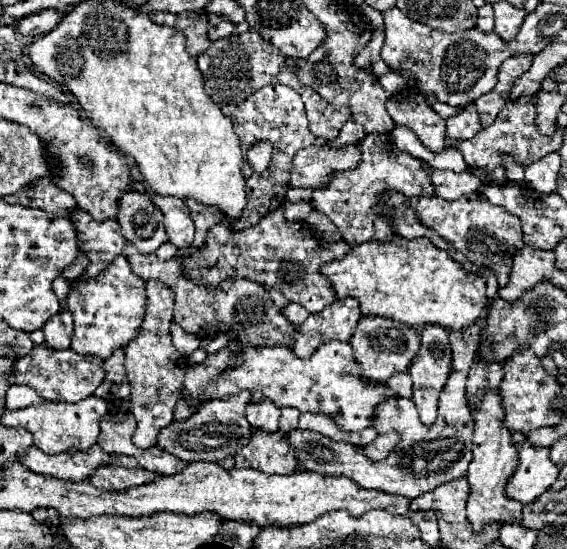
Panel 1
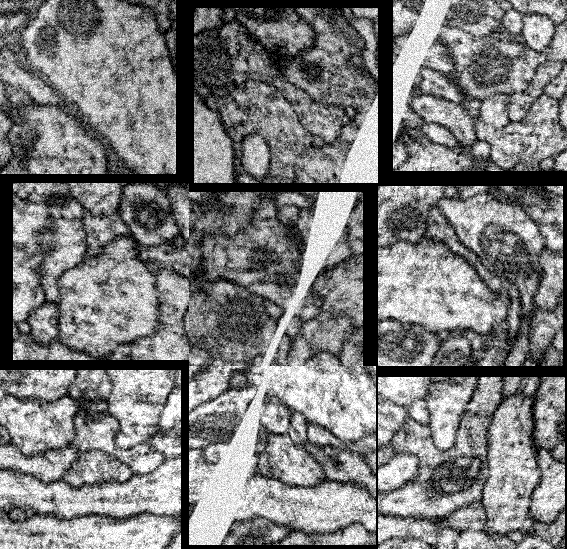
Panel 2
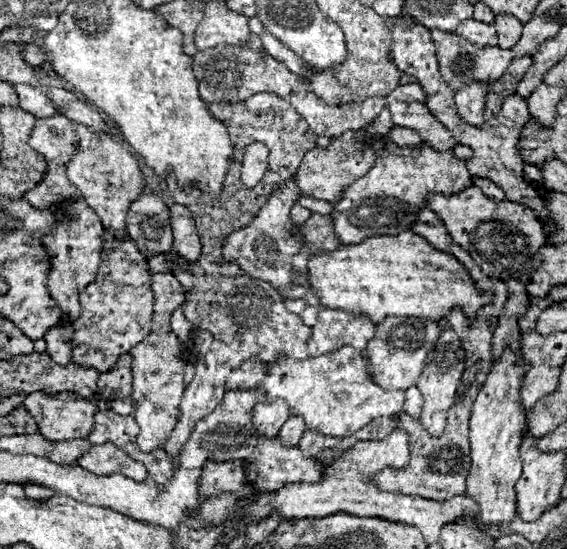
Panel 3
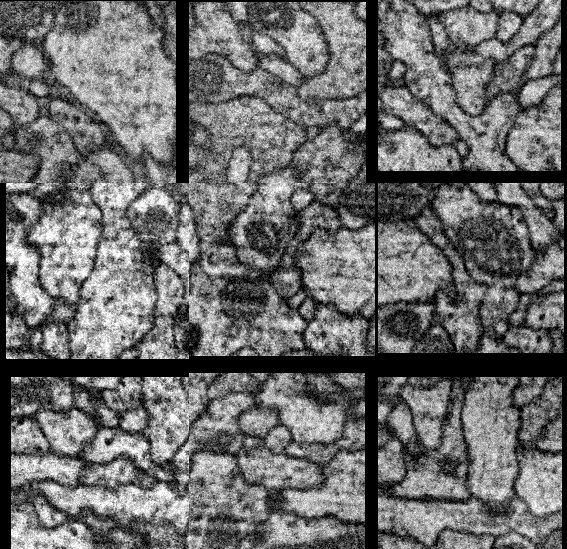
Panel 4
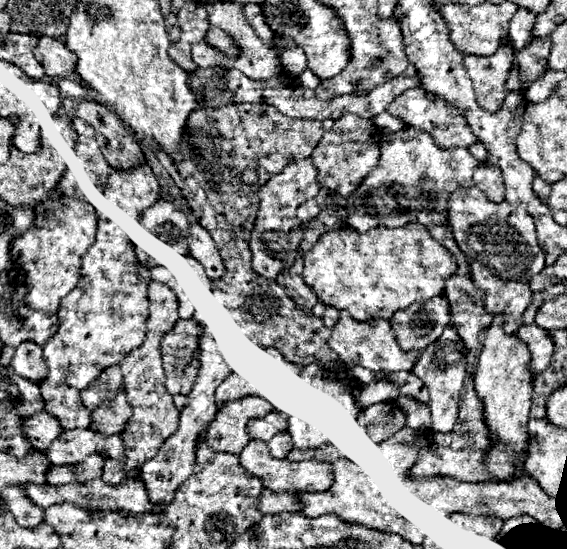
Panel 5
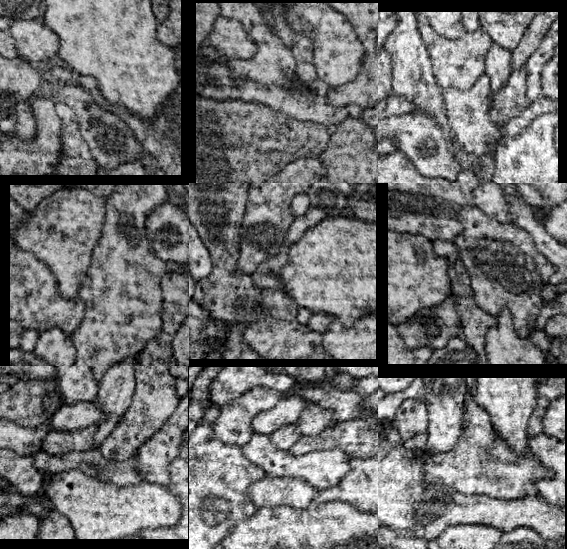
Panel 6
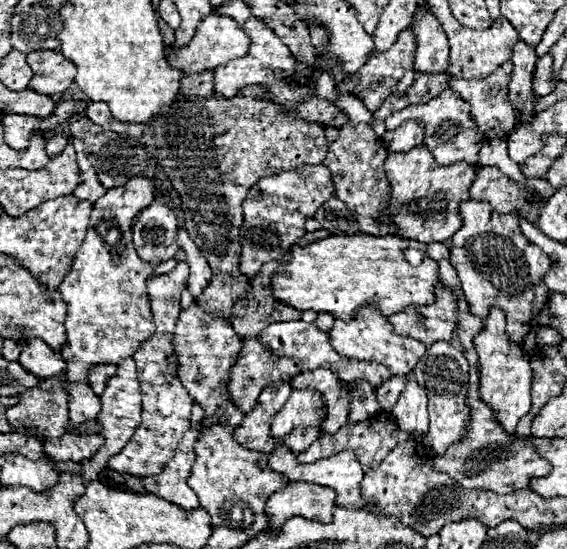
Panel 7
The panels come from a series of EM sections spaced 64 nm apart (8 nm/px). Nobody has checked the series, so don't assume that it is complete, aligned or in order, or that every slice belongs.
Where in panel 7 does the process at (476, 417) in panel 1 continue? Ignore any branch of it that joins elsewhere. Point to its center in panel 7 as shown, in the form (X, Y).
(506, 377)

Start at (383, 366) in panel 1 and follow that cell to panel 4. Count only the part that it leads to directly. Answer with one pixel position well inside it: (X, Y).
(396, 328)

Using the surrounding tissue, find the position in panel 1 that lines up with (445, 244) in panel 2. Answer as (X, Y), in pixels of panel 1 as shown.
(424, 243)

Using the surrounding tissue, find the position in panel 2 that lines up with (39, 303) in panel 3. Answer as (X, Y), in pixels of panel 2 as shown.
(19, 287)

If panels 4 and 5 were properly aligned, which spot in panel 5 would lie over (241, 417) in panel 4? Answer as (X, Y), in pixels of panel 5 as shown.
(247, 420)

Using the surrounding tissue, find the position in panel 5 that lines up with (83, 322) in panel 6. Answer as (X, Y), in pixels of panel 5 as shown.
(58, 336)

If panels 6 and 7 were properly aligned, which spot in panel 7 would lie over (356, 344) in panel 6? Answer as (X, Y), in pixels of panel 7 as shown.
(356, 337)

